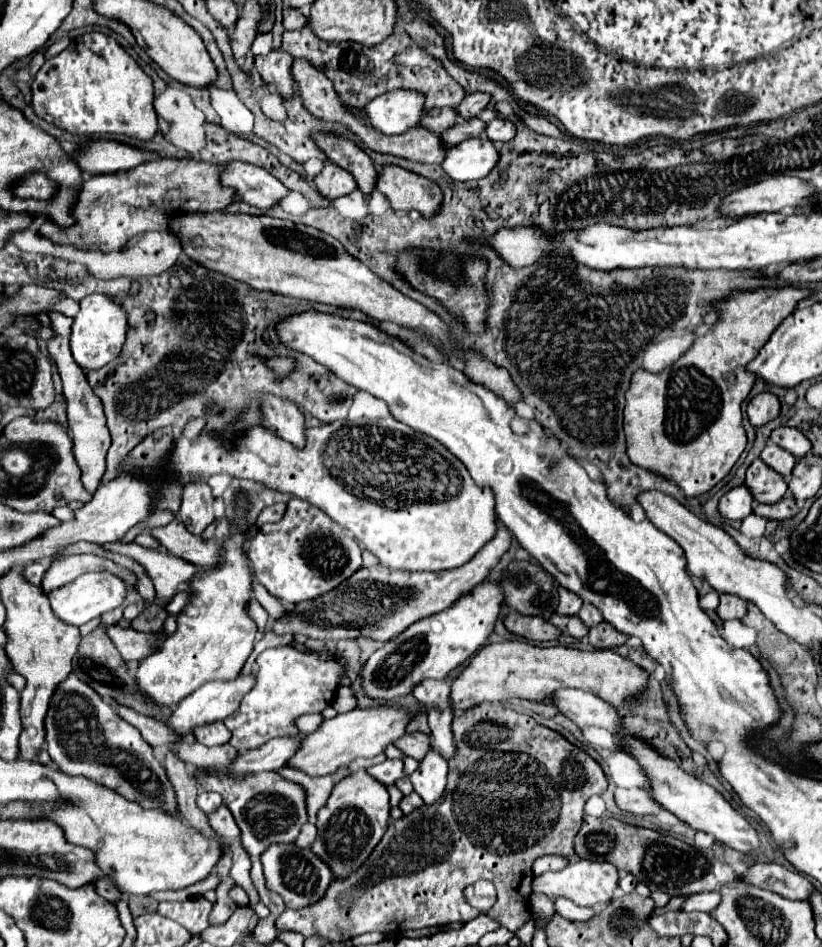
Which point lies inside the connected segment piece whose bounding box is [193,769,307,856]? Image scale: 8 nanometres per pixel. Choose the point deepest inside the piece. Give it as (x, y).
(267, 808)

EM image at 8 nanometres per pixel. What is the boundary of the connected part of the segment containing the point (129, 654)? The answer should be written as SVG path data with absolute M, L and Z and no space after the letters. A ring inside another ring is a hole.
M169 614L163 622L161 632L139 632L133 628L109 626L107 634L113 640L123 660L143 660L149 654L157 652L161 644L177 630L177 614Z

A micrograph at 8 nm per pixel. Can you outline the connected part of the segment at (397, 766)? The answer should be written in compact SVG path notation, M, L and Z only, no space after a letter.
M385 760L383 764L371 766L367 768L367 772L377 778L379 782L383 782L385 786L395 784L399 778L405 778L405 770L403 770L403 760Z

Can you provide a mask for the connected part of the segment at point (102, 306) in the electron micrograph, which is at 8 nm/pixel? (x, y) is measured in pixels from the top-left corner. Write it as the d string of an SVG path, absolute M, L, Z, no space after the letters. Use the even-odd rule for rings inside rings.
M91 294L81 300L81 310L71 328L71 352L81 368L97 370L115 360L125 344L127 312L107 294Z

